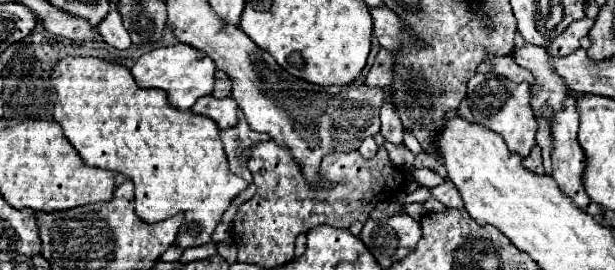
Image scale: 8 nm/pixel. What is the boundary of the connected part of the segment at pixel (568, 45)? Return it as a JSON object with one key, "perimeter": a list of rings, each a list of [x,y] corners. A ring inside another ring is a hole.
{"perimeter":[[[581,18],[577,22],[571,22],[563,34],[559,34],[557,38],[553,38],[547,46],[549,54],[553,58],[561,58],[561,56],[567,56],[571,54],[573,50],[579,48],[579,40],[581,36],[585,36],[589,32],[589,28],[593,26],[593,20],[591,18]]]}

